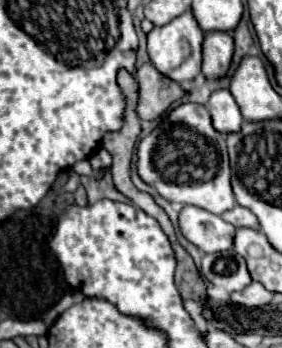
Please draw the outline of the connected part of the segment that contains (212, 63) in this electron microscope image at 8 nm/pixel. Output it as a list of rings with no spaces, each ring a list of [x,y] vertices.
[[[207,32],[203,42],[203,76],[219,80],[231,66],[233,36],[229,32]]]

